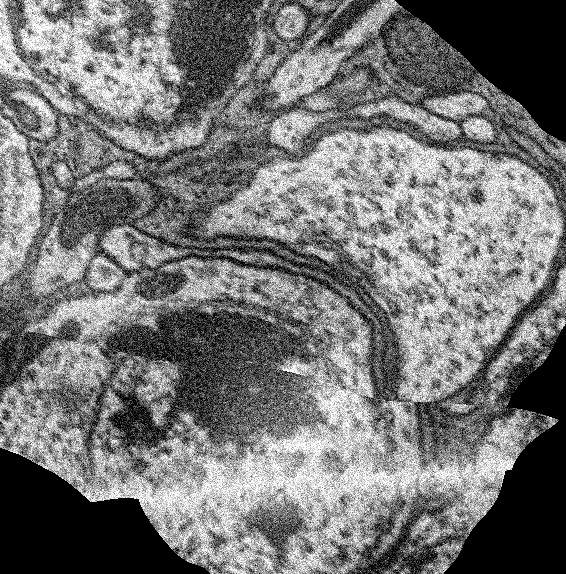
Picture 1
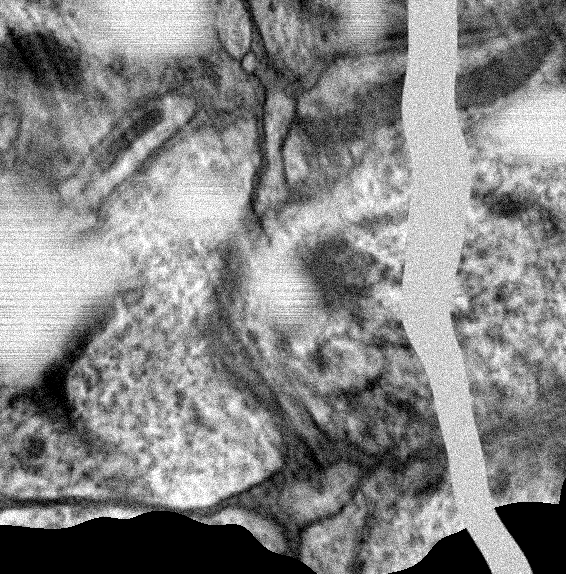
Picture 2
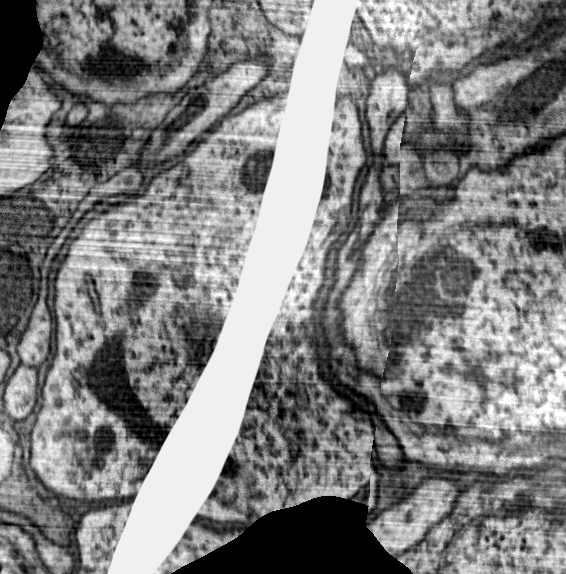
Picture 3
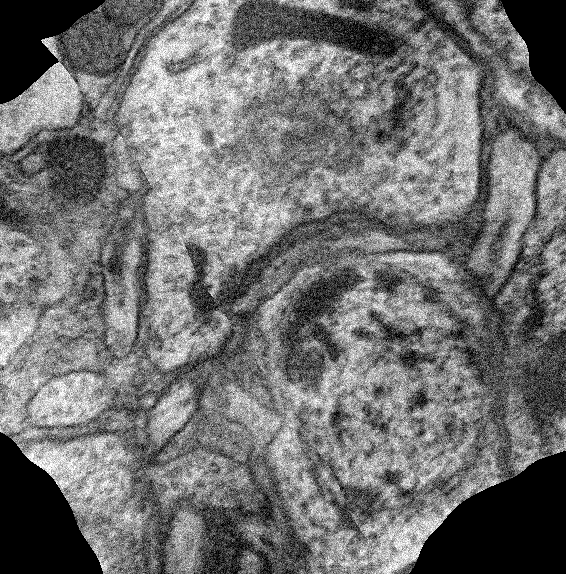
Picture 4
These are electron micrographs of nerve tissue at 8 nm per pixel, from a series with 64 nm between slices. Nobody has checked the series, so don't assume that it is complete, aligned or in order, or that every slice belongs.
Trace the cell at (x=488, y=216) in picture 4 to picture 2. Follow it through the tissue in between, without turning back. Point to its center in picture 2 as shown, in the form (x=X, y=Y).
(x=303, y=503)

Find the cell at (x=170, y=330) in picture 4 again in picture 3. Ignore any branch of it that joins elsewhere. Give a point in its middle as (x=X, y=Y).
(x=131, y=405)

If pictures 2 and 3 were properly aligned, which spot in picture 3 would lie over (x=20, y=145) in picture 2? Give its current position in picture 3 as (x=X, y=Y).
(x=84, y=130)

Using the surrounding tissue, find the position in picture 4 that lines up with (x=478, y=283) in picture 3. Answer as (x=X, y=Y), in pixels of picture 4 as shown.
(x=325, y=384)

